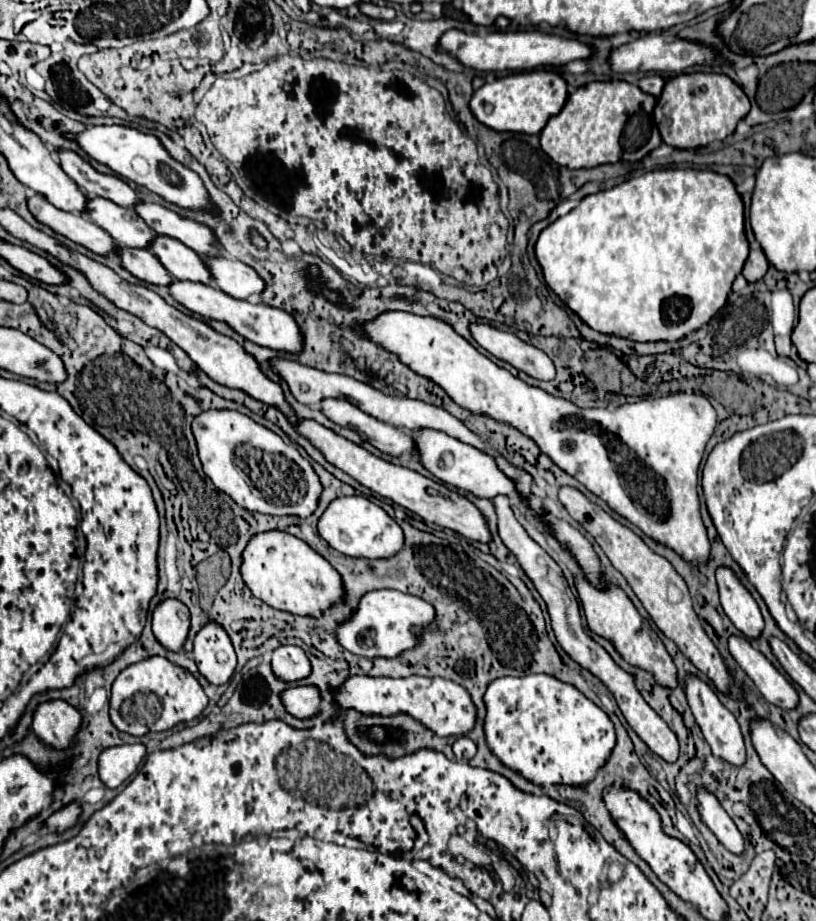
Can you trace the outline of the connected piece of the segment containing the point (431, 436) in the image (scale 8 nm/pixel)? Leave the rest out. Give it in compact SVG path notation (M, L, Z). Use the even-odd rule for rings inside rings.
M421 428L417 434L415 434L415 450L417 450L417 456L421 460L421 464L435 476L439 478L441 482L445 484L451 484L455 488L461 488L461 490L467 490L471 492L473 496L477 498L487 498L487 500L493 500L495 496L507 496L511 502L519 502L523 508L529 510L527 506L527 498L515 488L515 482L511 478L507 478L493 456L489 456L487 452L471 446L471 444L465 444L457 438L451 438L447 436L445 432L441 430L433 430L433 428Z

